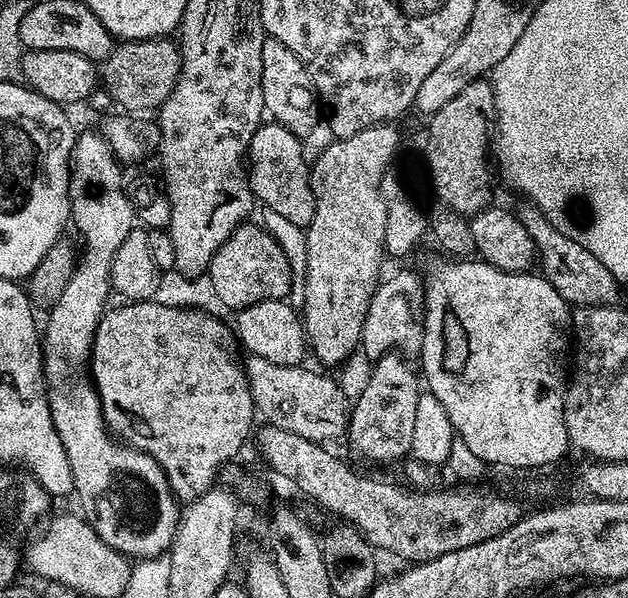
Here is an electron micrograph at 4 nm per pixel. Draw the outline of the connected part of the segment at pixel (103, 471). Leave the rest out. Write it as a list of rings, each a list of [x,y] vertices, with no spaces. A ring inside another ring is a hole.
[[[78,133],[73,145],[73,155],[69,158],[69,212],[72,225],[77,225],[77,230],[85,241],[85,255],[80,255],[76,270],[59,300],[48,307],[49,319],[46,322],[44,319],[43,322],[43,369],[55,432],[59,432],[59,440],[63,440],[63,448],[71,464],[75,498],[85,505],[87,521],[108,546],[130,560],[144,560],[162,557],[173,545],[183,510],[173,496],[173,490],[169,487],[161,465],[150,454],[118,440],[105,425],[105,418],[101,415],[101,397],[97,395],[97,387],[87,373],[97,325],[101,323],[101,317],[110,305],[109,277],[115,252],[119,252],[123,240],[127,240],[127,236],[135,228],[133,201],[126,193],[127,182],[121,179],[121,169],[122,163],[107,144],[104,133]]]

